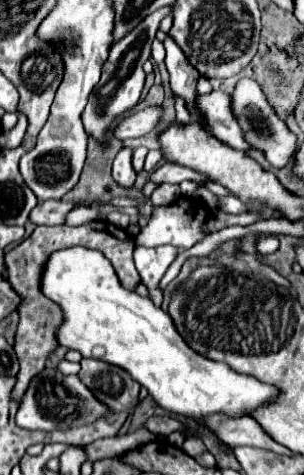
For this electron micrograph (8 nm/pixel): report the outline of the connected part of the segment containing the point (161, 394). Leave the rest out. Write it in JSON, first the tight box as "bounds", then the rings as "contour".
{"bounds":[42,247,280,421],"contour":[[[68,247],[50,255],[44,273],[42,273],[42,291],[48,299],[60,303],[64,309],[66,321],[58,329],[58,343],[66,349],[76,349],[82,357],[94,357],[118,365],[130,373],[142,387],[148,389],[152,399],[168,413],[192,421],[204,421],[210,415],[228,415],[232,419],[246,417],[254,413],[268,401],[274,401],[280,395],[280,389],[270,383],[262,383],[256,377],[248,377],[232,371],[226,363],[218,363],[206,357],[200,357],[176,331],[170,315],[156,307],[148,297],[140,297],[134,291],[128,291],[120,285],[112,263],[102,255],[102,251],[88,247]]]}

